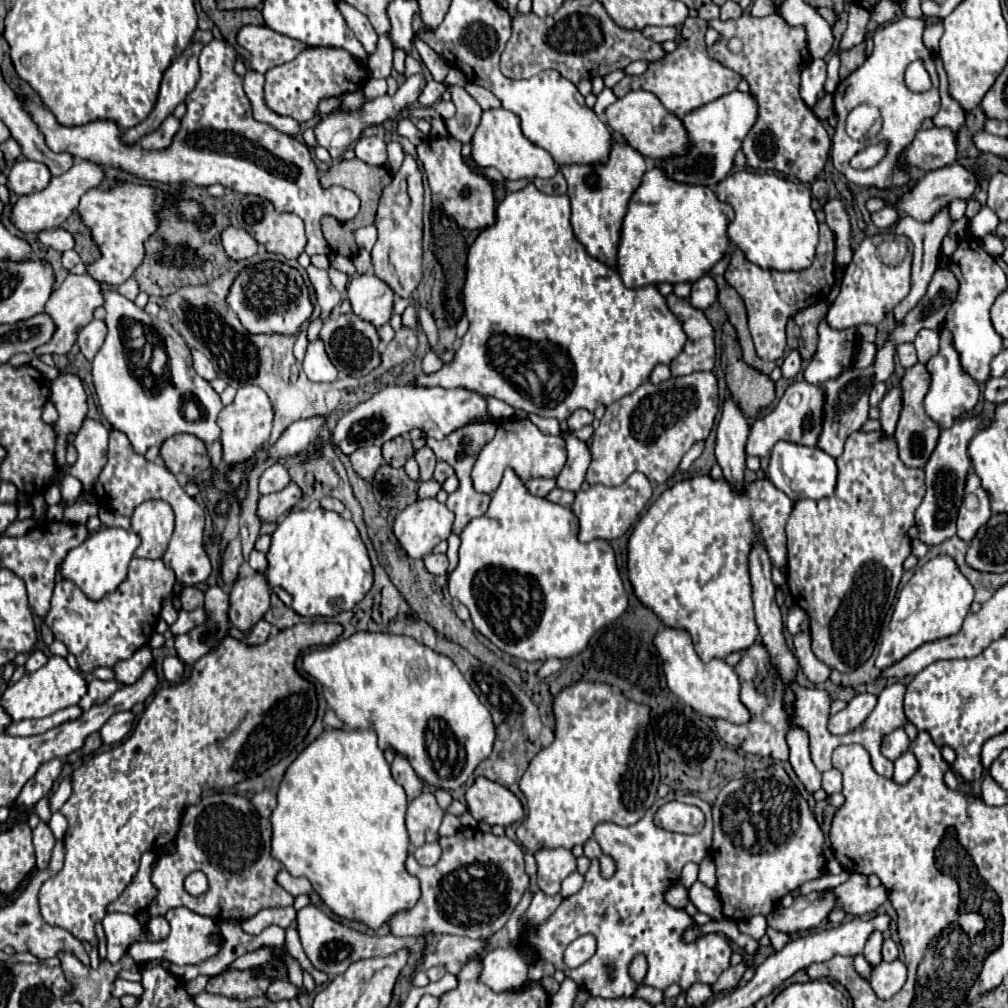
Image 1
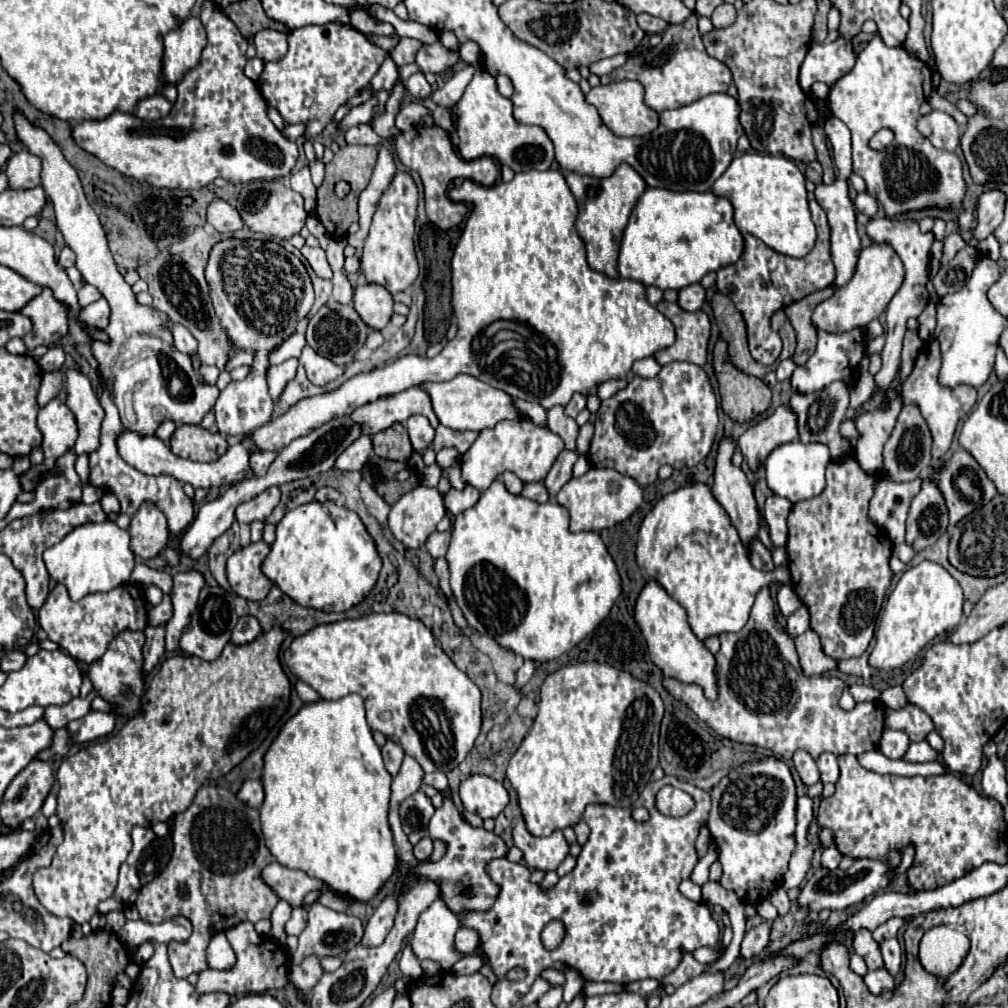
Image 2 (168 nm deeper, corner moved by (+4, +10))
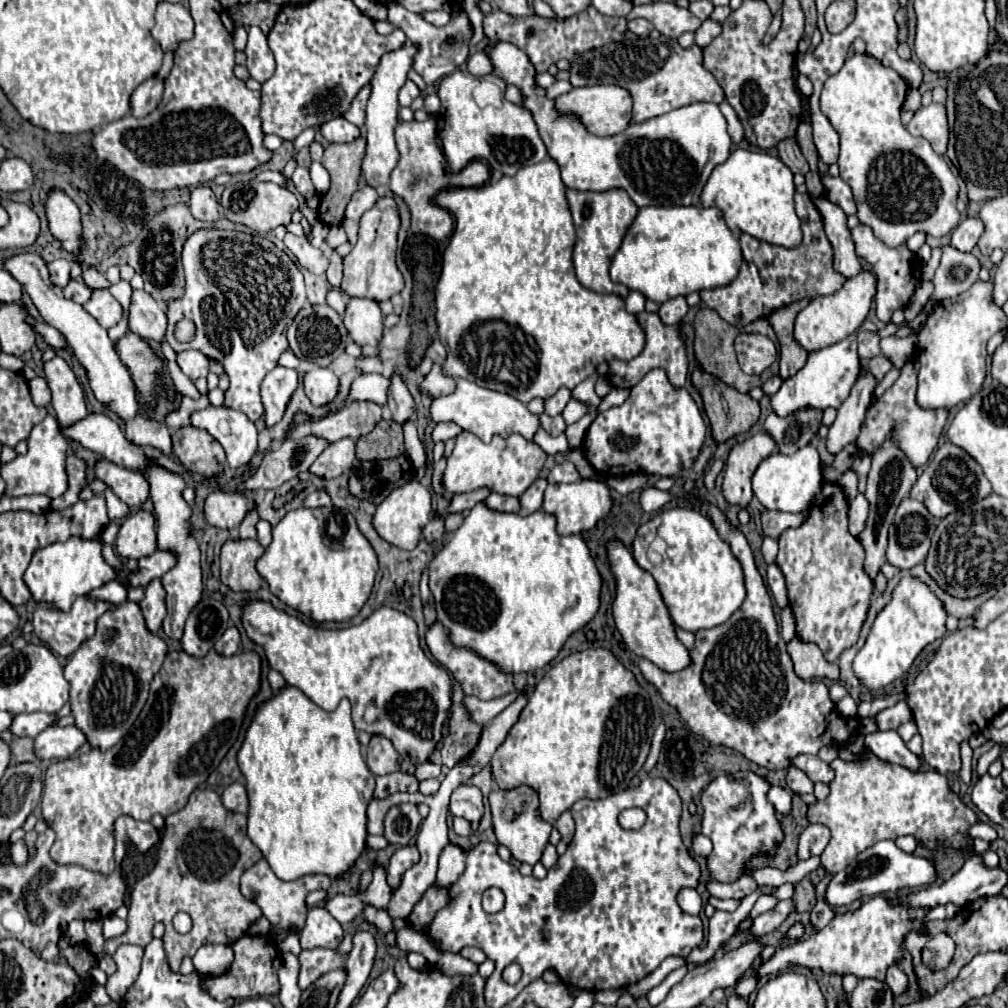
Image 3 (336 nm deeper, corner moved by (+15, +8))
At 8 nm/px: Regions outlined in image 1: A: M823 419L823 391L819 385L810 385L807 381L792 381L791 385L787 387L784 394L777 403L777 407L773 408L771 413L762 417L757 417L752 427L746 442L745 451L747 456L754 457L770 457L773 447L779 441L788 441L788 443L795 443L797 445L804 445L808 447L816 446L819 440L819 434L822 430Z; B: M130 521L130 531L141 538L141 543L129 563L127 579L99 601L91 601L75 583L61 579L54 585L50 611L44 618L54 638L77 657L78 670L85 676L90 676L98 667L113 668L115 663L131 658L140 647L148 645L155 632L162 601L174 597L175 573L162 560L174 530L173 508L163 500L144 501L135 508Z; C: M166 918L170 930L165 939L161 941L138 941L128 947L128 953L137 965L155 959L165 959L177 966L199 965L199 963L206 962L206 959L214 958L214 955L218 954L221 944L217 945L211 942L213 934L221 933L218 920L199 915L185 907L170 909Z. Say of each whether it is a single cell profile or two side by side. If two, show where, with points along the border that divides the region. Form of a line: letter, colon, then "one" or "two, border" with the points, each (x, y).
A: one
B: two, border (134, 557), (148, 558), (161, 559)
C: one

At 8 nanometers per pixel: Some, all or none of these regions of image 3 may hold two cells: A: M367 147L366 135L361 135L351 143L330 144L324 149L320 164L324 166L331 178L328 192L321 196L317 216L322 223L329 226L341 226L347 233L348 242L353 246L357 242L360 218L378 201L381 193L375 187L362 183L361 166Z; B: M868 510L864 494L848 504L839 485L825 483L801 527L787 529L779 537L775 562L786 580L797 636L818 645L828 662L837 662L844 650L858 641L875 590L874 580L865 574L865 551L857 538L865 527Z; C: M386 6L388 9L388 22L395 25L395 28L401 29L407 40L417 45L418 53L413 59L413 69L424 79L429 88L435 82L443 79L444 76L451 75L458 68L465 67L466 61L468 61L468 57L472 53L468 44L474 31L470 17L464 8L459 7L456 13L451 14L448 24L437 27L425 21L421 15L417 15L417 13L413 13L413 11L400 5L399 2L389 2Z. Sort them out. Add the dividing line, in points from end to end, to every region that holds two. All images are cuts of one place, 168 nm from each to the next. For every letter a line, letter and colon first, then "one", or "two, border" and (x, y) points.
A: two, border (362, 183), (351, 195), (345, 207), (341, 225)
B: two, border (849, 504), (846, 511), (847, 528), (856, 537)
C: one

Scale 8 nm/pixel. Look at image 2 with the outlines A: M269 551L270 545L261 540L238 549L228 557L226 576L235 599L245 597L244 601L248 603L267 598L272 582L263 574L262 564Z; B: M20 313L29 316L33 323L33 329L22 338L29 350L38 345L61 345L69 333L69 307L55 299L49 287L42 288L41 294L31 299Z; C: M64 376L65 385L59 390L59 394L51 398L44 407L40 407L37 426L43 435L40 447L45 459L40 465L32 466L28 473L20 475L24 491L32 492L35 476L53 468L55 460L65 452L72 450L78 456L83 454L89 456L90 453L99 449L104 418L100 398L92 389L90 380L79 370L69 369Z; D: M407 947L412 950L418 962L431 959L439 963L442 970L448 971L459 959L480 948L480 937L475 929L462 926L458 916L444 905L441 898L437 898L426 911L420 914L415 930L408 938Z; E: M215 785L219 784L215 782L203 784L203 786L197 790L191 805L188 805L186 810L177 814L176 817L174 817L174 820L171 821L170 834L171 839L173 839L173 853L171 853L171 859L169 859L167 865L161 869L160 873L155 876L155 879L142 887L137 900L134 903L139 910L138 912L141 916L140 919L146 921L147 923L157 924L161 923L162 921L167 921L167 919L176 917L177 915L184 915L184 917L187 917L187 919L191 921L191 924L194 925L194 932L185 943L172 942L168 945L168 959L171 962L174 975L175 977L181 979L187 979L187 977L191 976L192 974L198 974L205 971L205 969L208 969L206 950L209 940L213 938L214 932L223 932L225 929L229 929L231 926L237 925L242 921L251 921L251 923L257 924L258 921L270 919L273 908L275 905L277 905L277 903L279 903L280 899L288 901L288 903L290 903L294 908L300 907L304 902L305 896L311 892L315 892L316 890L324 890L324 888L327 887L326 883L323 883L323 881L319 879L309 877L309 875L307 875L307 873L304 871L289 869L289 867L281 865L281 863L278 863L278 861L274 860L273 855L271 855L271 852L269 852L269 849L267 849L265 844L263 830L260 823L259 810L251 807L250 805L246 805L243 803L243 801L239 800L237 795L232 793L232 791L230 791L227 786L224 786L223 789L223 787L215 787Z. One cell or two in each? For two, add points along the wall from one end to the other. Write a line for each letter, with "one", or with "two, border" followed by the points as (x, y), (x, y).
A: one
B: one
C: two, border (64, 386), (66, 405), (74, 414), (77, 428), (72, 449)
D: two, border (461, 925), (453, 937), (453, 946), (464, 955)
E: two, border (273, 859), (261, 872), (261, 877), (280, 898)

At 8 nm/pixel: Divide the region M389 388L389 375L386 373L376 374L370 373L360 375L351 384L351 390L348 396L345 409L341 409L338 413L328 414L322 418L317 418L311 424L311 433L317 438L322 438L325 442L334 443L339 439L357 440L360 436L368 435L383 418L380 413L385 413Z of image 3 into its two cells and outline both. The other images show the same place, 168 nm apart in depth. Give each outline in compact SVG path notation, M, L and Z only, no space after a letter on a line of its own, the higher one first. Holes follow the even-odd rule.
M370 373L360 375L351 384L347 403L351 401L372 401L383 409L387 404L389 375Z
M351 401L338 413L328 414L317 418L311 424L311 433L325 442L334 443L339 439L357 440L360 436L368 435L383 418L380 413L385 409L372 401Z

